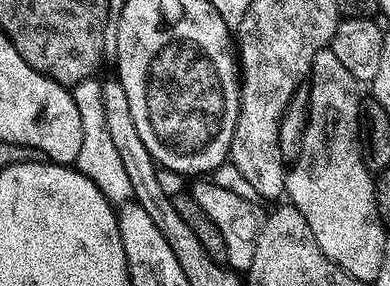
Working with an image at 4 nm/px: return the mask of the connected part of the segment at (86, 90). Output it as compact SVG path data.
M95 76L87 77L82 83L71 86L70 92L78 107L78 115L82 119L82 151L78 151L75 168L82 175L86 175L86 179L90 179L90 183L94 183L98 191L102 191L102 195L113 207L129 204L133 200L130 179L126 176L122 159L110 139L110 131L106 131L106 115L102 112L100 81Z

